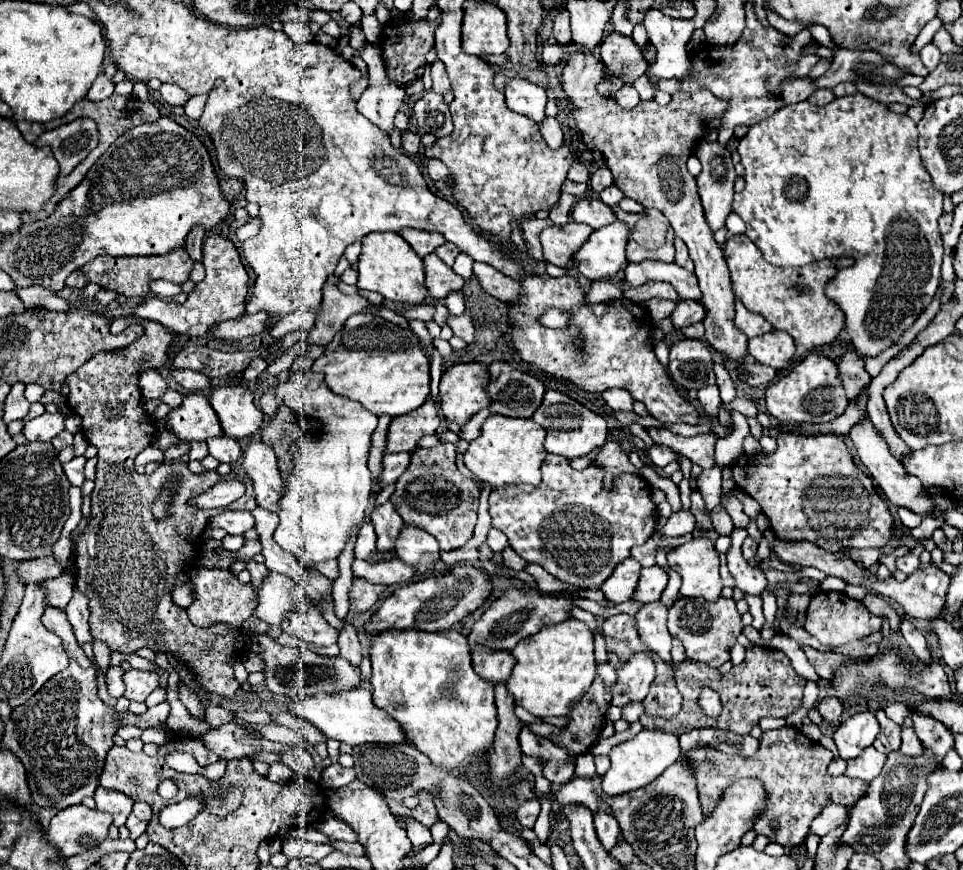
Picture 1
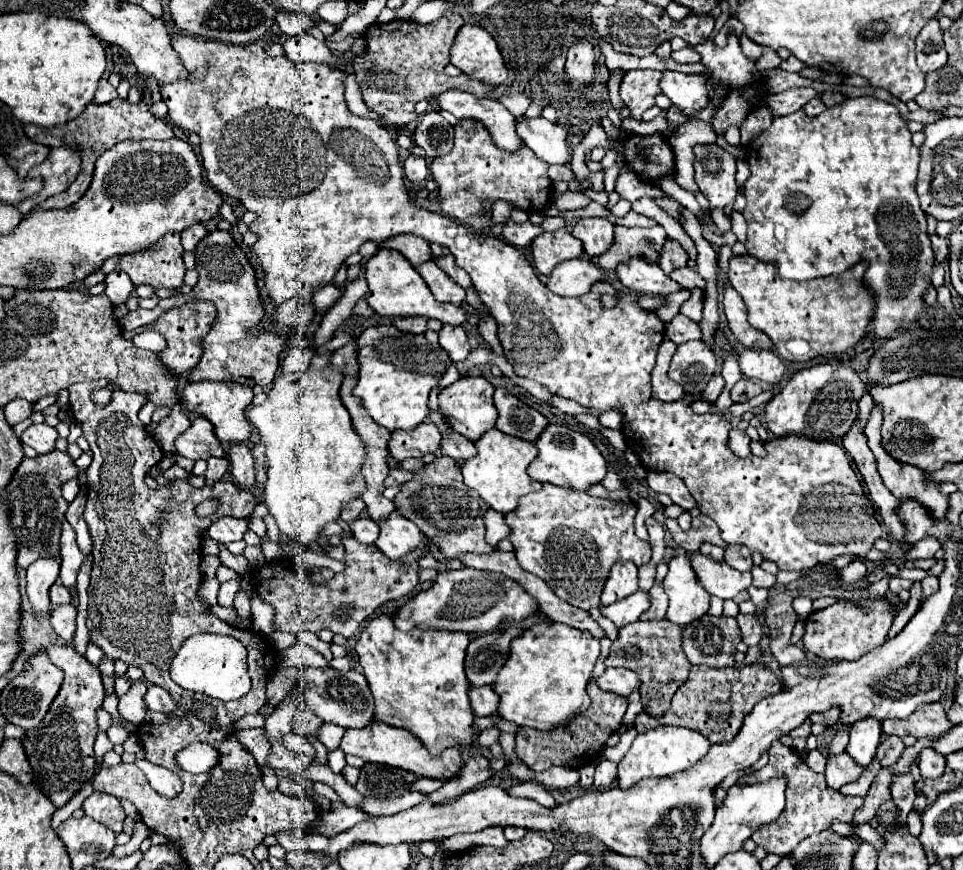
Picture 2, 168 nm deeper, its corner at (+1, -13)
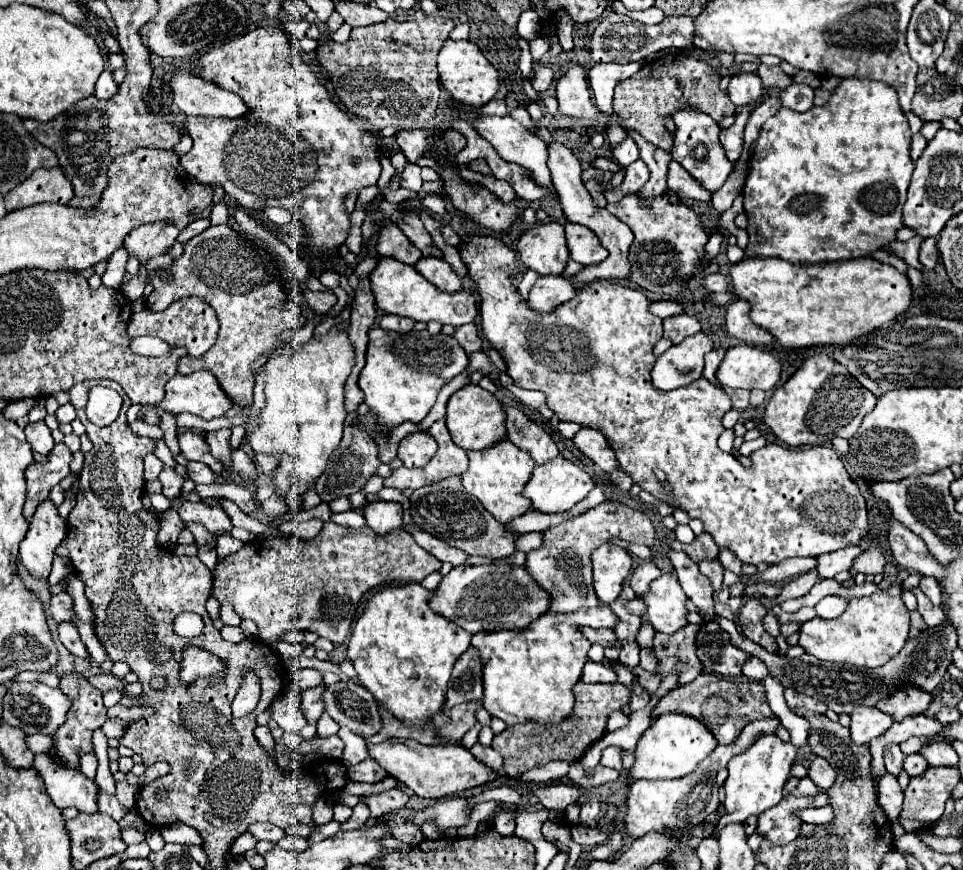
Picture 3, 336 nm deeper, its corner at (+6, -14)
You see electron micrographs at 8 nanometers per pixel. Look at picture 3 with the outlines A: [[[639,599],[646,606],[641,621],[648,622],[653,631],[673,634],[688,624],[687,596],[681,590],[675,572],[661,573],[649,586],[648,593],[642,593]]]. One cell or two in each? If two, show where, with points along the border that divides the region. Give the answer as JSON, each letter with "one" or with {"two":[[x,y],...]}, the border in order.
{"A":"one"}

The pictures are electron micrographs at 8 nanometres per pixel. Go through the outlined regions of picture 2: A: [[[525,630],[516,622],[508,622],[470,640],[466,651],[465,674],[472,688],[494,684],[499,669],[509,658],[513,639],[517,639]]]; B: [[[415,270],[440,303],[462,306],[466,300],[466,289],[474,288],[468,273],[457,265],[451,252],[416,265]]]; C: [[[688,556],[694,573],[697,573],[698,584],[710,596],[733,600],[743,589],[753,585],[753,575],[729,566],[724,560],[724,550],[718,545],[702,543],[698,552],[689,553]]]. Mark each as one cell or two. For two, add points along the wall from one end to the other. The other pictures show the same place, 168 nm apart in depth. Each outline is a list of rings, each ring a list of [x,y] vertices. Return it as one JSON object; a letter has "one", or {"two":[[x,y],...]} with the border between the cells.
{"A":"one","B":{"two":[[433,259],[454,282],[465,289]]},"C":{"two":[[697,552],[711,556],[716,560],[723,560]]}}

